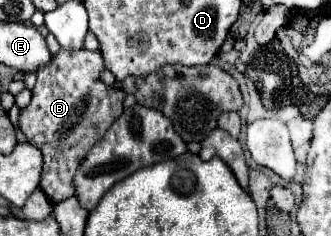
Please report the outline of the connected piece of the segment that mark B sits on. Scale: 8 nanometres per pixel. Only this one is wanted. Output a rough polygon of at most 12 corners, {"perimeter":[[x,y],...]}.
{"perimeter":[[61,49],[35,71],[19,129],[43,153],[39,187],[73,171],[123,113],[99,51]]}

